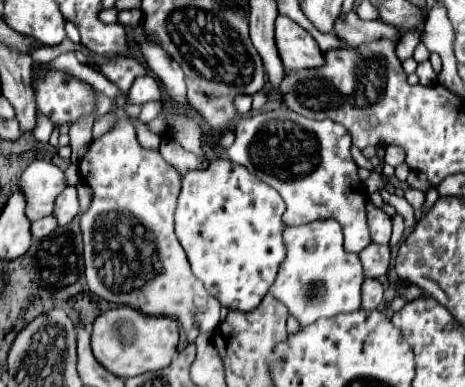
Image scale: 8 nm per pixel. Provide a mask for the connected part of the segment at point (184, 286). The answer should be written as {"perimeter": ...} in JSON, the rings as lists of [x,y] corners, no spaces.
{"perimeter":[[[123,96],[115,98],[111,116],[111,130],[101,138],[95,138],[79,162],[83,180],[93,188],[91,208],[81,216],[81,232],[85,244],[85,278],[89,290],[107,302],[125,304],[149,316],[175,318],[181,324],[187,340],[195,342],[199,334],[217,328],[221,304],[205,290],[201,280],[193,276],[185,250],[181,248],[173,230],[173,214],[181,192],[181,176],[171,164],[161,158],[157,150],[145,150],[143,146],[139,146],[135,126],[125,112]]]}

